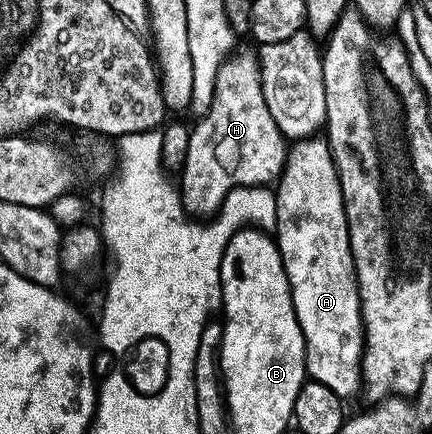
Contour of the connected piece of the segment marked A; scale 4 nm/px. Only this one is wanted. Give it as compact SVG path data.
M326 137L292 141L287 163L277 182L277 220L273 234L291 285L303 343L307 346L307 373L310 381L325 384L339 398L350 400L355 393L360 393L363 384L363 309L339 173Z

